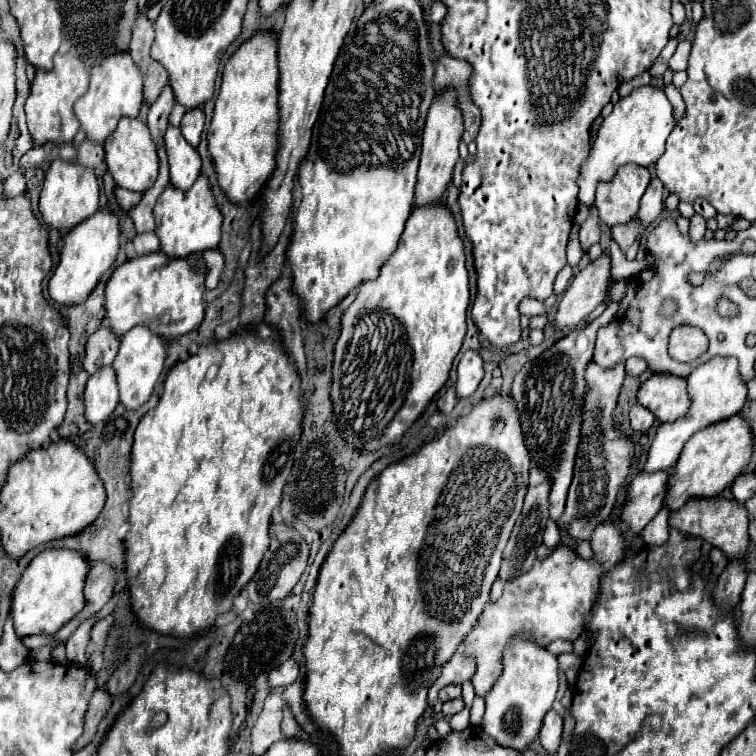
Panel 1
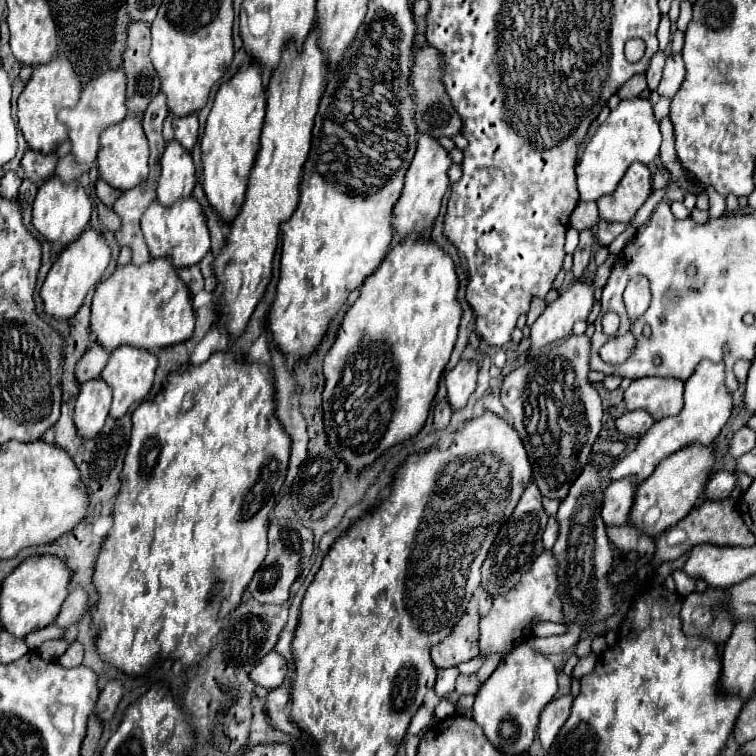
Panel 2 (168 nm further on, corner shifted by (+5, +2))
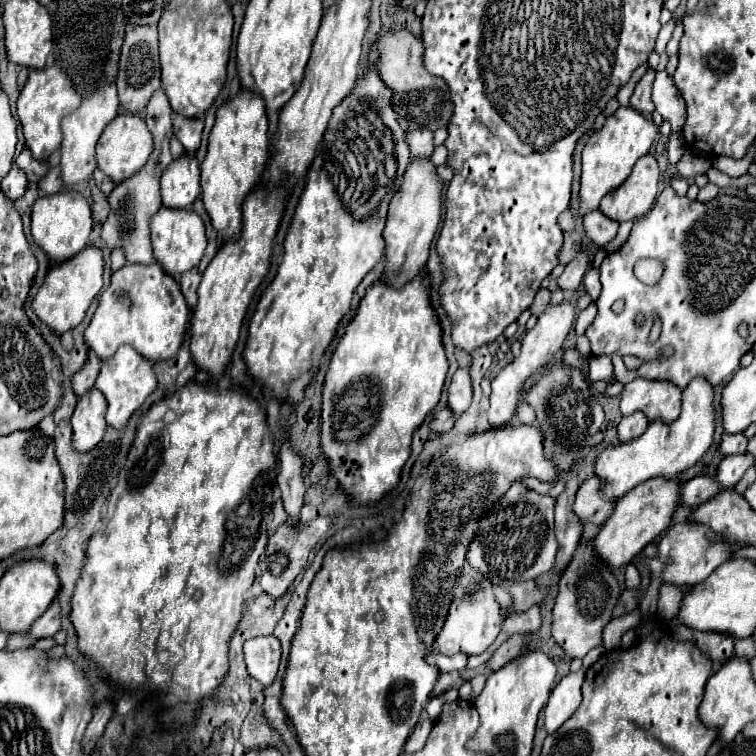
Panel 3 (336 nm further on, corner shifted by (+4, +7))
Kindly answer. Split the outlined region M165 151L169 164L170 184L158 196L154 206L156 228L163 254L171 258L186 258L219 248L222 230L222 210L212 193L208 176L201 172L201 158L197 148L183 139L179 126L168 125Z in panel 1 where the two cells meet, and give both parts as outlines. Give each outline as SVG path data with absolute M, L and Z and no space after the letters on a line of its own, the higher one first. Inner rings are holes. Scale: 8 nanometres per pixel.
M168 125L165 138L165 151L169 164L170 184L179 190L190 190L201 172L201 158L197 148L183 139L179 126Z
M201 173L190 190L179 190L167 185L154 206L156 228L153 231L160 240L163 254L171 258L186 258L201 252L219 248L222 230L222 210L212 193L210 181Z

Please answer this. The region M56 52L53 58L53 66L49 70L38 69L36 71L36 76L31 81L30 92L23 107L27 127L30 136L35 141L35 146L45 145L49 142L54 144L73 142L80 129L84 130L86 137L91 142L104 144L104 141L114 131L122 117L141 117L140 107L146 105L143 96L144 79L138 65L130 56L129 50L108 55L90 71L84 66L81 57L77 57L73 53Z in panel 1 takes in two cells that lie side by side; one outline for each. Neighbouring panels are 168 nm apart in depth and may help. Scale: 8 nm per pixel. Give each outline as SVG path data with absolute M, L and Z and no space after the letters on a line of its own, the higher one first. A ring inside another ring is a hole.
M129 50L108 55L90 70L89 89L73 105L74 114L91 142L104 144L122 117L139 118L143 96L143 75Z
M73 53L54 54L53 66L49 70L38 69L26 102L24 104L25 120L30 136L36 145L46 143L73 142L81 125L74 114L73 105L89 89L90 71L84 66L83 59Z

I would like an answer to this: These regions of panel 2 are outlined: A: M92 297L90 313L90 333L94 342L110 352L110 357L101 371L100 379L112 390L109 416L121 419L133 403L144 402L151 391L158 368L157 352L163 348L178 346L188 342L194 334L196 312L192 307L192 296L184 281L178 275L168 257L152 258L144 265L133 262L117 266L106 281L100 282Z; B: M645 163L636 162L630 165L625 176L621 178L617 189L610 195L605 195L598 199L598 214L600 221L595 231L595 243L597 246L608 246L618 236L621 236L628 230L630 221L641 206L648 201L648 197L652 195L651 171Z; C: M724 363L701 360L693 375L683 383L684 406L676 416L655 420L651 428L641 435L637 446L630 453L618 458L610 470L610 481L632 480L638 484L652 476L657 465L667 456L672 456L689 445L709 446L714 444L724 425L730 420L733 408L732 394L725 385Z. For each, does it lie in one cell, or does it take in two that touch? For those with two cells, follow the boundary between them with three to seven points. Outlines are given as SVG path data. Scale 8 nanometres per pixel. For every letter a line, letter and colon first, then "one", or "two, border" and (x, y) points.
A: two, border (110, 352), (121, 344), (128, 344), (156, 353)
B: two, border (600, 220), (625, 222), (628, 225)
C: one

